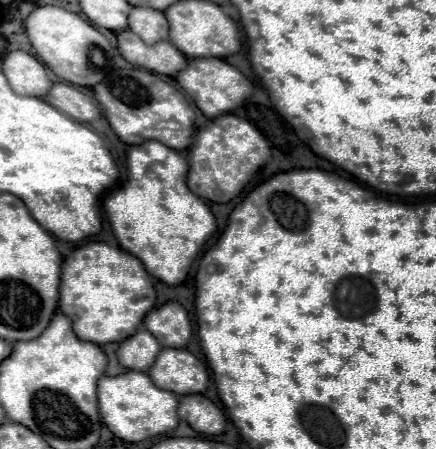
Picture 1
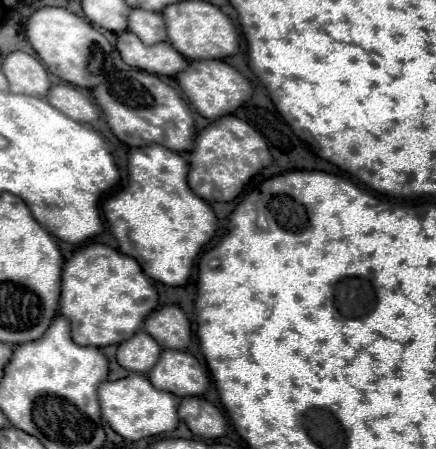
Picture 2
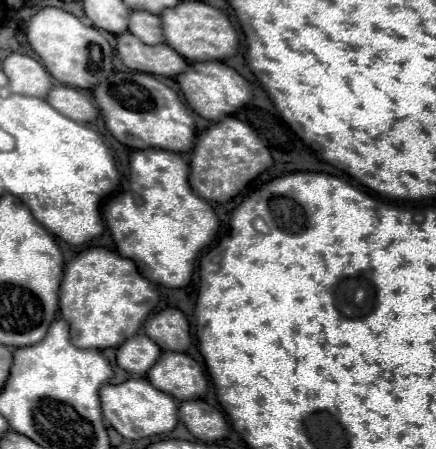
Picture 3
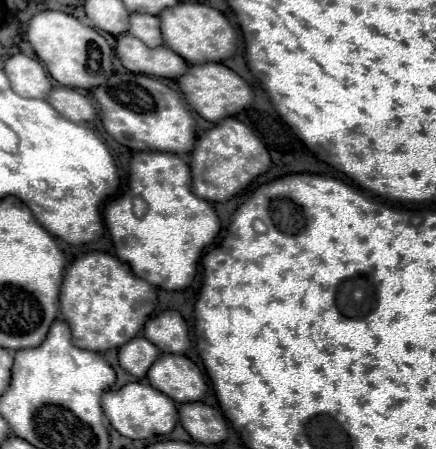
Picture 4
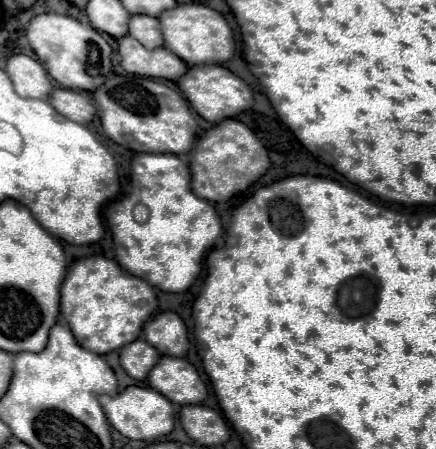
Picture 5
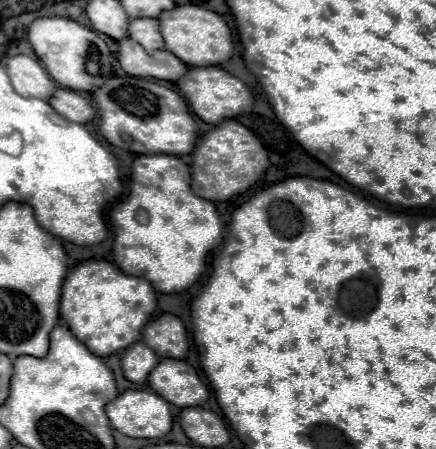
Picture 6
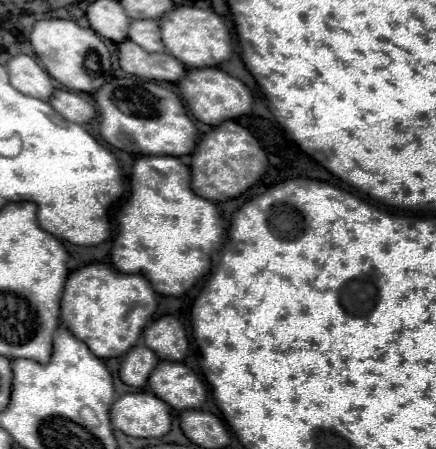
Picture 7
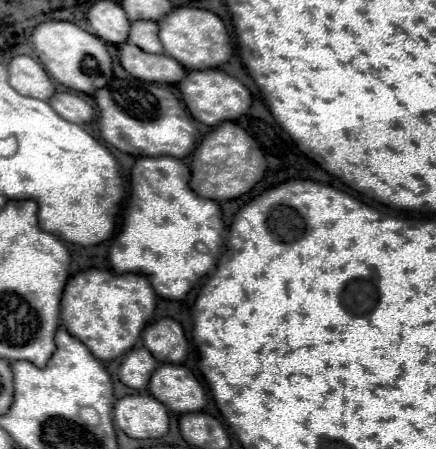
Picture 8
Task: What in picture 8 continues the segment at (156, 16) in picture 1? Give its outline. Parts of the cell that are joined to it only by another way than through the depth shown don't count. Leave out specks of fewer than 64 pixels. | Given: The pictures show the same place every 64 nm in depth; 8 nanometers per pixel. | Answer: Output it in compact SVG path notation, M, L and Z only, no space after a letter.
M148 20L132 22L128 42L136 44L144 52L152 52L152 54L162 54L164 52L162 44L158 40L158 24L156 22L148 22Z

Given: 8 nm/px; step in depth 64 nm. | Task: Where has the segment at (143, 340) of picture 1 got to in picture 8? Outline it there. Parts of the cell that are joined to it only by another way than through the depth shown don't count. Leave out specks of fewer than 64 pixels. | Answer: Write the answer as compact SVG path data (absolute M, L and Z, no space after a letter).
M138 346L124 356L118 368L118 378L124 386L144 392L148 388L148 380L156 370L156 366L158 362L154 360L154 356L144 346Z

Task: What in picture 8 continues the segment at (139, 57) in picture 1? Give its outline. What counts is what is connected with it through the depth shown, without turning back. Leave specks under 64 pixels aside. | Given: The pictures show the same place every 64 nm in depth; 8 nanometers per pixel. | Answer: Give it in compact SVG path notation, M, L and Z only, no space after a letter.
M124 42L118 52L122 68L138 80L156 84L178 84L186 76L186 70L166 54L148 54L128 42Z

